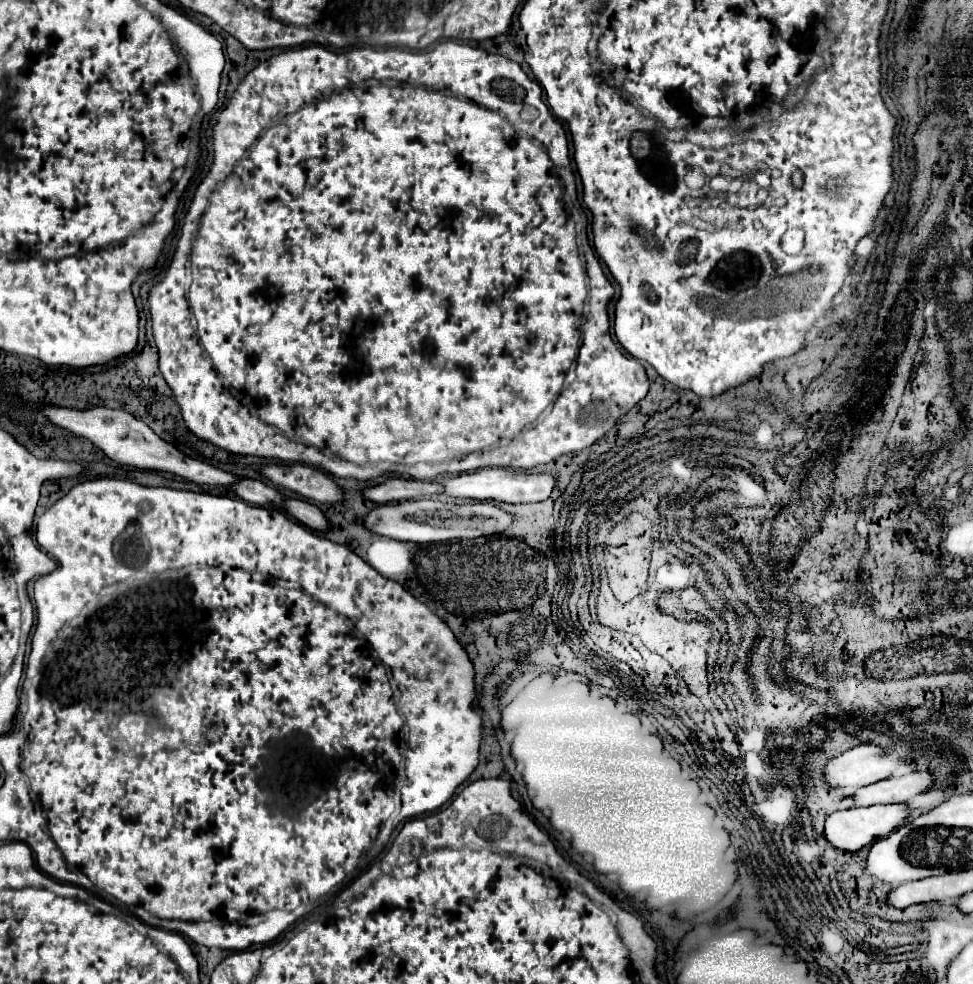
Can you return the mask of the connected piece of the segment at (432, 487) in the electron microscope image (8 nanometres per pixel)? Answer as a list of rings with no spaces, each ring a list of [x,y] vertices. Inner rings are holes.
[[[389,476],[379,484],[363,488],[361,496],[375,504],[387,504],[387,502],[397,502],[397,500],[433,496],[439,492],[441,492],[441,488],[435,482],[411,480],[411,478],[403,478],[403,476]]]

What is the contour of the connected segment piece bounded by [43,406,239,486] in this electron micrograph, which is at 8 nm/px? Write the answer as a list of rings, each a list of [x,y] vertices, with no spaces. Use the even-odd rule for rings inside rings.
[[[45,406],[45,416],[53,422],[59,424],[61,428],[87,438],[89,442],[93,442],[97,448],[103,450],[103,454],[107,458],[111,458],[113,462],[125,464],[125,466],[135,466],[139,470],[157,470],[157,472],[169,472],[173,476],[181,476],[185,480],[197,482],[197,484],[217,484],[217,486],[229,486],[235,480],[239,480],[237,476],[223,472],[207,462],[189,458],[187,454],[183,454],[175,444],[165,442],[163,438],[159,438],[147,424],[143,424],[141,420],[137,420],[133,414],[125,412],[125,410],[111,410],[111,408],[91,408],[91,410],[71,410],[71,408],[55,408],[55,406]]]

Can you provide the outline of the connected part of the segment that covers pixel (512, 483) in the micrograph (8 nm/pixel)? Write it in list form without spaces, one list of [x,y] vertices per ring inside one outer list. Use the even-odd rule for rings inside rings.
[[[487,468],[477,470],[471,474],[459,474],[451,478],[441,478],[439,486],[443,488],[443,494],[453,498],[471,498],[471,500],[493,500],[501,504],[523,504],[523,502],[541,502],[547,500],[555,480],[551,474],[535,474],[535,472],[513,472],[513,470],[501,470],[501,468]]]

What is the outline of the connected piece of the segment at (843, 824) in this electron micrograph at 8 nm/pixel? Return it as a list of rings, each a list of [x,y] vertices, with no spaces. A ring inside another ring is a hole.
[[[887,804],[887,806],[867,806],[867,808],[851,808],[851,810],[841,810],[841,812],[833,812],[831,816],[827,816],[825,820],[825,830],[823,836],[829,844],[833,844],[835,848],[841,850],[849,850],[855,852],[867,844],[871,844],[873,840],[887,836],[893,828],[899,828],[905,818],[909,816],[909,812],[899,806],[899,804]]]

